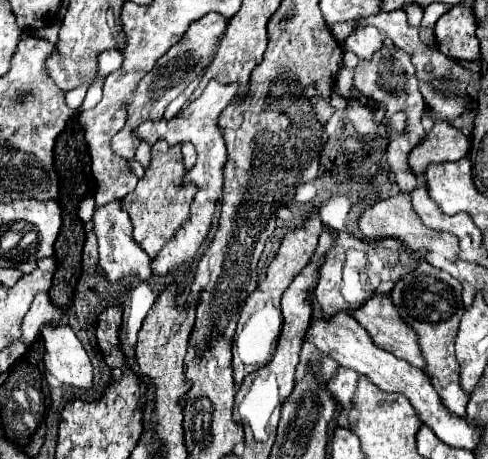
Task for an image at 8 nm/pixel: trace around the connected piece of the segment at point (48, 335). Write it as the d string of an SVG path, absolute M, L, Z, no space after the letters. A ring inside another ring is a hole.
M48 323L44 337L44 365L60 383L76 389L90 389L94 385L94 371L86 349L68 325Z

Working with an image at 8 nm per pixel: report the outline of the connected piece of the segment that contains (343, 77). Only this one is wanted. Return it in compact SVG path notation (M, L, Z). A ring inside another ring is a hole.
M348 67L342 69L342 73L336 79L336 87L338 87L338 93L344 99L352 97L352 89L354 89L354 73L352 73L352 69L348 69Z

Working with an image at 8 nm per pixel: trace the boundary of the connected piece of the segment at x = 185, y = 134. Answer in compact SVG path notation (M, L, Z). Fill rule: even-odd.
M212 79L208 83L208 87L204 89L204 93L198 99L194 99L186 109L182 109L176 117L172 117L168 121L164 117L158 121L146 121L134 131L134 137L140 141L146 141L148 145L154 145L158 139L164 139L168 145L178 145L180 141L190 141L190 143L194 143L194 147L198 151L198 165L194 165L194 169L188 171L184 181L182 181L184 185L198 185L196 187L198 193L196 193L196 199L192 203L192 209L190 209L190 217L182 225L182 229L174 235L174 241L162 251L162 255L158 255L152 261L154 281L162 287L168 287L172 283L184 285L192 277L190 267L194 263L194 257L196 257L198 249L202 247L202 243L204 243L204 239L212 227L212 217L214 217L214 211L220 203L222 189L224 189L224 165L228 161L226 145L222 141L222 135L216 131L218 129L216 123L218 123L218 115L236 97L236 93L238 93L236 83L222 85Z

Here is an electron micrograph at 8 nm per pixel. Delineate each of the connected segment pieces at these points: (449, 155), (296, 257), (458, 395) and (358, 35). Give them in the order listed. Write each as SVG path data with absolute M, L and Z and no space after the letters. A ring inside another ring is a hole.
M438 121L426 133L426 137L410 151L408 165L414 175L422 175L428 163L458 161L466 157L468 147L470 141L460 129L456 129L454 125L446 125L444 121Z
M312 213L302 229L296 229L296 231L288 233L284 237L280 249L278 249L276 259L270 263L270 267L266 271L266 277L258 283L256 291L246 299L246 305L242 307L242 313L240 313L240 319L238 319L238 325L236 325L236 333L234 333L234 339L232 339L232 369L234 369L234 383L236 385L240 385L246 375L264 367L272 359L276 343L278 343L278 333L280 333L280 327L282 327L280 297L288 289L292 279L312 259L312 255L316 251L318 237L320 237L322 231L324 231L324 227L320 223L318 213Z
M418 261L418 265L408 271L404 277L400 277L392 291L390 299L400 313L400 317L414 329L418 337L418 347L422 353L422 359L426 361L424 373L430 379L432 387L440 395L442 405L456 413L458 417L466 415L464 405L468 403L468 393L464 395L464 389L458 379L458 361L454 357L454 337L458 331L458 323L462 319L462 287L458 281L454 281L448 273L434 269L426 261Z
M366 25L366 27L356 29L344 41L344 49L358 55L358 59L370 59L374 55L374 51L378 51L382 47L382 43L384 43L384 35L380 35L380 31L376 27Z

